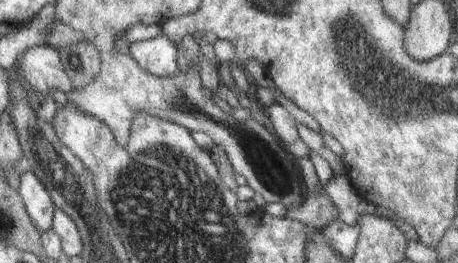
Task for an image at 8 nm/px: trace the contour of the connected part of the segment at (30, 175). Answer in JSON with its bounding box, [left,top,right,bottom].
[17,168,56,232]

